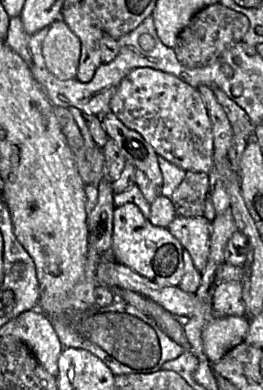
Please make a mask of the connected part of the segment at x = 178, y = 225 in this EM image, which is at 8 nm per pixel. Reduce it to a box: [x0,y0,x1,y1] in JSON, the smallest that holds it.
[168,216,211,273]

